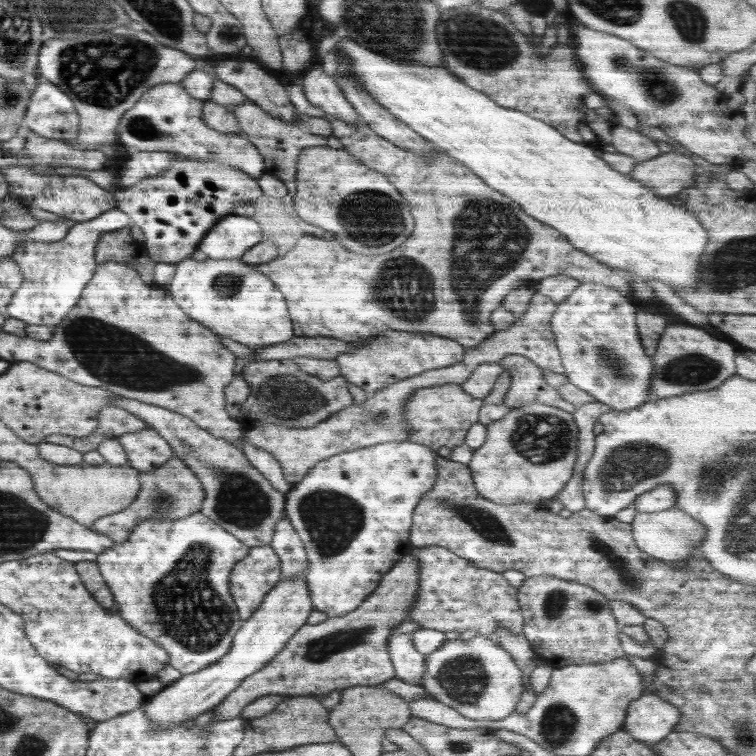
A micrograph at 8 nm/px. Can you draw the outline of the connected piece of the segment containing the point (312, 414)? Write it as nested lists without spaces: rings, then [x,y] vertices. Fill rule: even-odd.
[[[292,358],[286,360],[256,360],[242,368],[240,376],[250,388],[250,396],[242,403],[235,418],[245,432],[258,425],[275,424],[282,428],[310,428],[326,420],[348,405],[354,398],[346,388],[348,383],[342,376],[322,382],[302,370]]]

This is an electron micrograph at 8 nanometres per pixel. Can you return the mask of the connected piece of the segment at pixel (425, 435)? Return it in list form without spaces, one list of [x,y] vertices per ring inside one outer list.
[[[460,383],[414,391],[410,400],[406,400],[402,412],[412,427],[412,434],[408,436],[408,441],[430,447],[434,451],[438,451],[442,446],[452,449],[464,443],[468,429],[478,423],[479,410],[484,406],[484,402],[483,399],[466,393],[462,388]]]

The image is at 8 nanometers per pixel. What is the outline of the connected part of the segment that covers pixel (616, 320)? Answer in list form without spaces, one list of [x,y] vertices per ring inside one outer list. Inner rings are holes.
[[[582,283],[566,300],[557,304],[550,321],[567,381],[588,392],[612,410],[630,410],[650,400],[649,381],[654,374],[654,358],[646,356],[636,324],[636,304],[619,290],[596,283]]]

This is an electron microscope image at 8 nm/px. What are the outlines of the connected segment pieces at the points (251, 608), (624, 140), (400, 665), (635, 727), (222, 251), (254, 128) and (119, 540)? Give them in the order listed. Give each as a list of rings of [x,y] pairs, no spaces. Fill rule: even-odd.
[[[270,545],[250,547],[248,556],[230,572],[230,594],[245,621],[262,604],[264,597],[280,581],[280,557]]]
[[[624,126],[614,128],[610,134],[612,134],[612,146],[618,152],[626,154],[626,156],[632,156],[632,158],[636,158],[640,162],[650,160],[654,156],[660,156],[656,144],[652,144],[648,138],[636,134],[636,132],[632,132],[632,130],[624,128]]]
[[[392,632],[386,647],[395,677],[408,684],[422,684],[422,676],[426,672],[426,655],[416,650],[409,634]]]
[[[646,693],[630,702],[624,726],[632,739],[649,746],[672,733],[680,718],[680,710],[670,701],[654,693]]]
[[[228,214],[220,218],[197,251],[208,259],[240,259],[250,248],[262,241],[262,230],[256,220],[248,216]]]
[[[246,101],[242,104],[237,104],[232,106],[232,112],[234,114],[234,118],[238,120],[238,128],[242,130],[242,134],[246,134],[249,138],[249,141],[254,143],[256,145],[256,148],[258,151],[260,151],[260,154],[262,155],[262,158],[264,159],[265,164],[265,174],[271,174],[272,176],[276,176],[276,178],[279,178],[282,180],[282,182],[285,184],[287,188],[287,195],[283,196],[281,198],[282,204],[284,204],[284,211],[287,214],[290,214],[291,216],[294,216],[296,218],[296,222],[298,223],[298,226],[304,230],[304,233],[312,236],[316,236],[317,238],[320,238],[322,240],[328,240],[330,241],[335,237],[334,233],[324,230],[323,228],[320,228],[316,225],[307,223],[306,221],[300,219],[297,221],[297,218],[299,216],[296,216],[296,212],[294,210],[294,203],[293,198],[297,191],[297,172],[298,172],[298,156],[301,155],[301,150],[304,150],[305,148],[310,147],[320,147],[320,146],[327,146],[327,138],[324,138],[324,136],[318,136],[316,134],[304,132],[302,129],[300,129],[297,124],[286,124],[284,120],[280,120],[280,118],[274,118],[274,116],[270,116],[268,112],[264,112],[260,106],[258,106],[256,103],[252,103],[251,101]]]
[[[176,456],[150,472],[139,472],[139,483],[139,494],[134,502],[121,512],[96,520],[91,526],[94,532],[111,538],[115,544],[122,544],[128,540],[134,527],[144,520],[182,520],[190,514],[199,513],[202,508],[204,487],[194,471]]]

